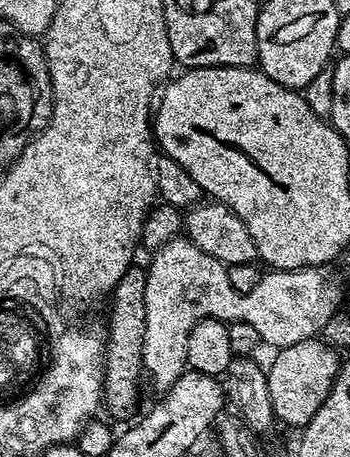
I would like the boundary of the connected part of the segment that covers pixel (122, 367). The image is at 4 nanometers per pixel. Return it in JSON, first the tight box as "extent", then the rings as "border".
{"extent":[102,264,147,414],"border":[[[133,264],[111,291],[106,337],[106,365],[103,368],[102,401],[115,414],[127,414],[139,402],[139,381],[144,381],[145,280],[147,271]]]}

